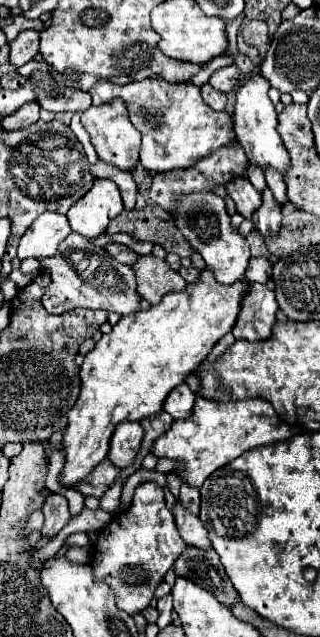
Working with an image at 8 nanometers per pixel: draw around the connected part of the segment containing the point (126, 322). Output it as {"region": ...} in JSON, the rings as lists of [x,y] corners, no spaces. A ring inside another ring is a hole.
{"region":[[[201,271],[199,285],[187,285],[181,293],[167,293],[159,305],[153,305],[147,311],[139,311],[131,317],[121,317],[109,335],[103,335],[95,349],[85,355],[81,365],[81,393],[77,403],[69,411],[69,423],[63,433],[63,453],[65,465],[59,473],[61,487],[75,487],[83,481],[101,461],[107,459],[109,443],[115,427],[123,421],[141,421],[145,417],[153,417],[163,409],[163,401],[185,381],[185,377],[195,371],[213,349],[215,341],[219,341],[225,333],[233,329],[239,297],[247,289],[247,281],[237,281],[235,285],[217,283],[211,273]]]}

